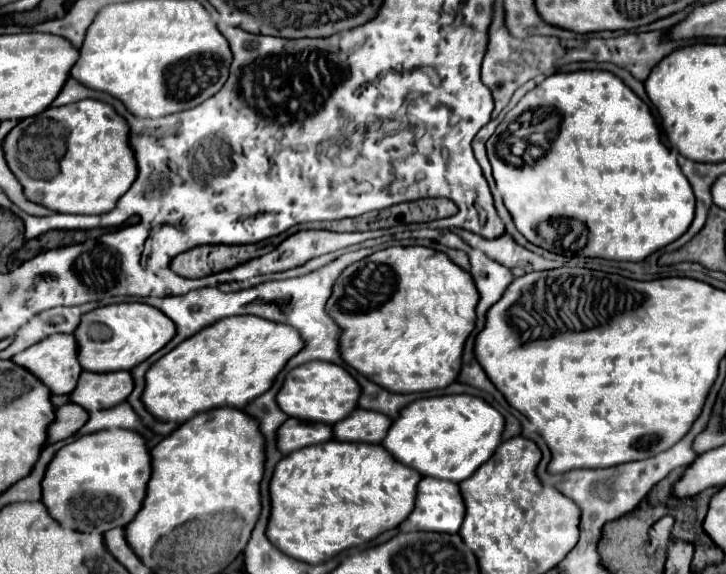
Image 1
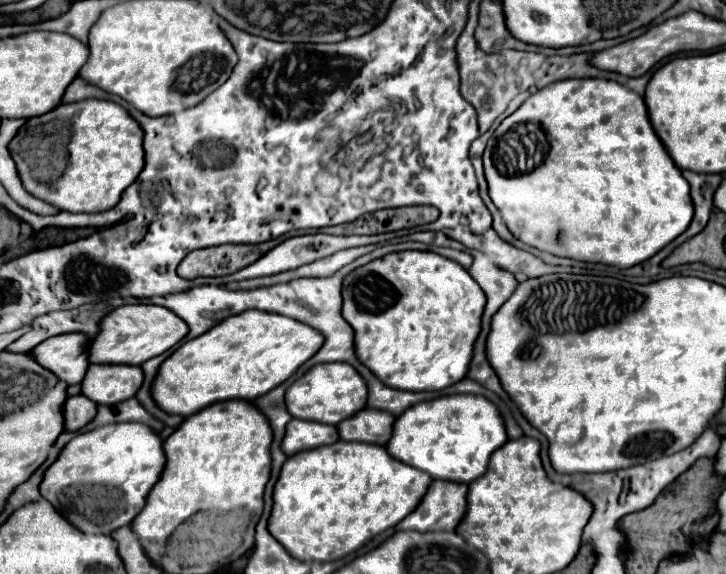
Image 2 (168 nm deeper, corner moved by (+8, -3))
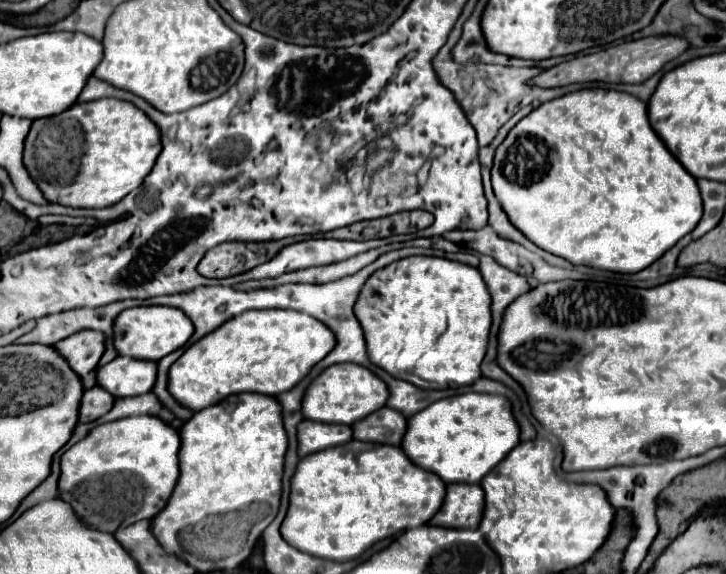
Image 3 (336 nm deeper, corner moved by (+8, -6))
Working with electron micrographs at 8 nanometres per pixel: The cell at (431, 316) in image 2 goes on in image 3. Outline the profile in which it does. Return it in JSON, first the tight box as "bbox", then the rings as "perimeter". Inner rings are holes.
{"bbox":[353,257,491,389],"perimeter":[[[405,257],[377,269],[365,281],[353,311],[363,329],[373,365],[419,389],[457,389],[481,377],[479,365],[485,357],[491,327],[489,305],[491,295],[475,267],[441,257]]]}

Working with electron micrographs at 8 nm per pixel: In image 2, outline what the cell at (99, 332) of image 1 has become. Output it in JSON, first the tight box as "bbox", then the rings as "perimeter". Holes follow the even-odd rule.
{"bbox":[91,304,189,366],"perimeter":[[[129,304],[119,306],[101,320],[101,332],[91,344],[91,364],[131,364],[139,366],[149,358],[155,358],[177,342],[181,342],[189,332],[189,326],[169,308],[155,304]]]}

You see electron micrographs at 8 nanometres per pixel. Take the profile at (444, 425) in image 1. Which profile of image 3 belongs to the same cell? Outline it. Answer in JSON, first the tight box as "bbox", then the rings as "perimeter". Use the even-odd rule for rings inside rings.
{"bbox":[403,393,519,483],"perimeter":[[[463,393],[457,397],[447,397],[431,403],[423,411],[415,413],[407,421],[407,431],[403,435],[405,455],[425,471],[439,475],[445,483],[481,483],[481,479],[519,443],[519,425],[513,417],[511,405],[503,395],[487,393]]]}

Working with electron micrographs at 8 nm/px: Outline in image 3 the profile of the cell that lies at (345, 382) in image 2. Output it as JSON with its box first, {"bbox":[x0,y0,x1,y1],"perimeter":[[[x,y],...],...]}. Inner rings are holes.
{"bbox":[301,363,389,425],"perimeter":[[[339,363],[339,365],[327,367],[321,375],[317,375],[317,379],[311,381],[311,385],[307,387],[303,395],[301,411],[305,419],[351,425],[367,417],[369,413],[381,409],[387,397],[389,397],[387,385],[377,375],[373,375],[369,369],[355,365],[355,363]]]}

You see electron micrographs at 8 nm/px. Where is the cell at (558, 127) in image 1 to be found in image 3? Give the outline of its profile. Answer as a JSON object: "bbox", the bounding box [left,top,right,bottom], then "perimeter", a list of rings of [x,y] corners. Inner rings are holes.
{"bbox":[491,89,703,273],"perimeter":[[[583,89],[583,91],[573,91],[563,97],[551,99],[541,103],[537,109],[533,109],[527,117],[523,117],[505,137],[505,141],[495,149],[493,157],[493,167],[491,167],[491,185],[495,191],[495,197],[499,199],[503,211],[507,213],[509,221],[537,247],[543,251],[549,251],[557,257],[563,257],[571,261],[573,265],[587,265],[595,269],[605,269],[605,271],[615,271],[615,273],[637,273],[645,267],[649,267],[653,261],[657,261],[667,249],[671,249],[681,237],[691,233],[701,215],[703,215],[703,203],[701,195],[695,183],[695,177],[677,163],[677,159],[669,153],[665,143],[659,139],[659,135],[651,129],[647,121],[647,103],[637,99],[635,95],[615,91],[615,89]]]}

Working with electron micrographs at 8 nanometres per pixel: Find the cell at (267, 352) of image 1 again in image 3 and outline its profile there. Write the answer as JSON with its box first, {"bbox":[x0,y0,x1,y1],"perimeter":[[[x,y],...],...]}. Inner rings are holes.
{"bbox":[169,309,335,411],"perimeter":[[[289,309],[247,311],[193,343],[171,365],[169,393],[191,411],[201,411],[235,393],[275,397],[299,383],[333,347],[335,337],[331,329],[307,313]]]}

